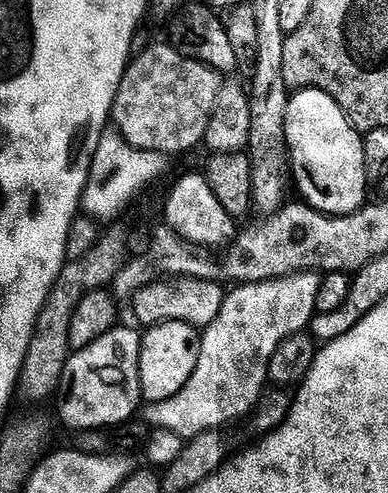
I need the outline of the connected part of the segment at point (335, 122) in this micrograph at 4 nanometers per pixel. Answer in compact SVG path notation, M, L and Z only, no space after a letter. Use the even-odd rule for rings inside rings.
M320 90L292 93L285 112L284 136L286 149L291 149L289 170L295 173L295 182L306 205L328 216L353 214L363 209L369 198L363 134L347 119L333 96Z

